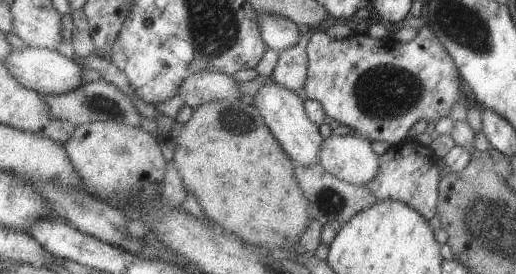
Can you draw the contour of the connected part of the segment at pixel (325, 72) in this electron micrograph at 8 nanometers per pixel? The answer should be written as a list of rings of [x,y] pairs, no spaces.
[[[428,25],[418,29],[415,39],[407,43],[393,39],[375,39],[368,33],[353,33],[343,39],[334,39],[324,31],[313,31],[306,52],[308,72],[302,91],[304,98],[321,103],[333,125],[346,125],[370,142],[383,141],[397,146],[403,143],[410,128],[420,119],[436,124],[441,117],[450,114],[456,103],[473,103],[453,58]]]

